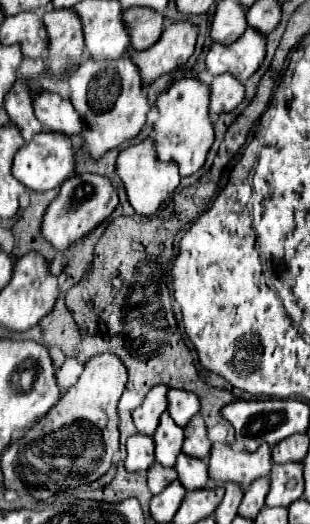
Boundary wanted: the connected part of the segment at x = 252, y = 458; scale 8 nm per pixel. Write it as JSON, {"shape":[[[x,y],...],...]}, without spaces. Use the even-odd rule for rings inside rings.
{"shape":[[[215,442],[211,448],[209,476],[213,480],[237,482],[247,488],[253,480],[269,476],[269,468],[273,468],[273,460],[267,444],[261,444],[255,452],[235,452],[221,442]]]}

